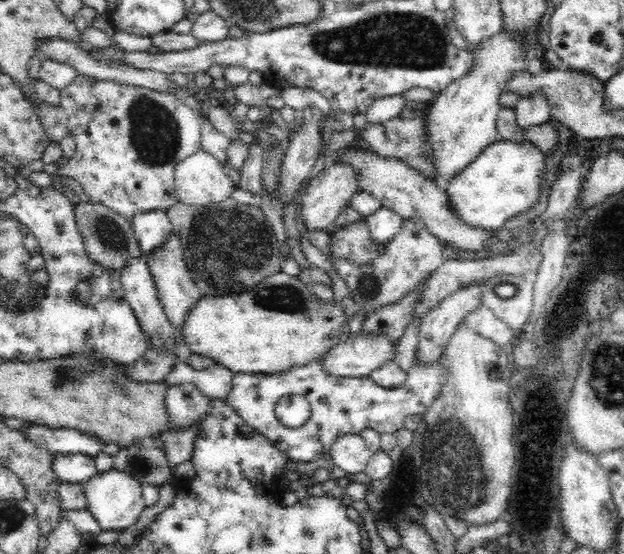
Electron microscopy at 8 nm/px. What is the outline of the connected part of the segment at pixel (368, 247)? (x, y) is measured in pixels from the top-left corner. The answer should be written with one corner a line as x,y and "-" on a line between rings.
364,220
350,224
345,228
331,228
329,230
331,252
334,256
343,256
352,262
366,264
376,258
383,244
376,243
370,237
370,231

